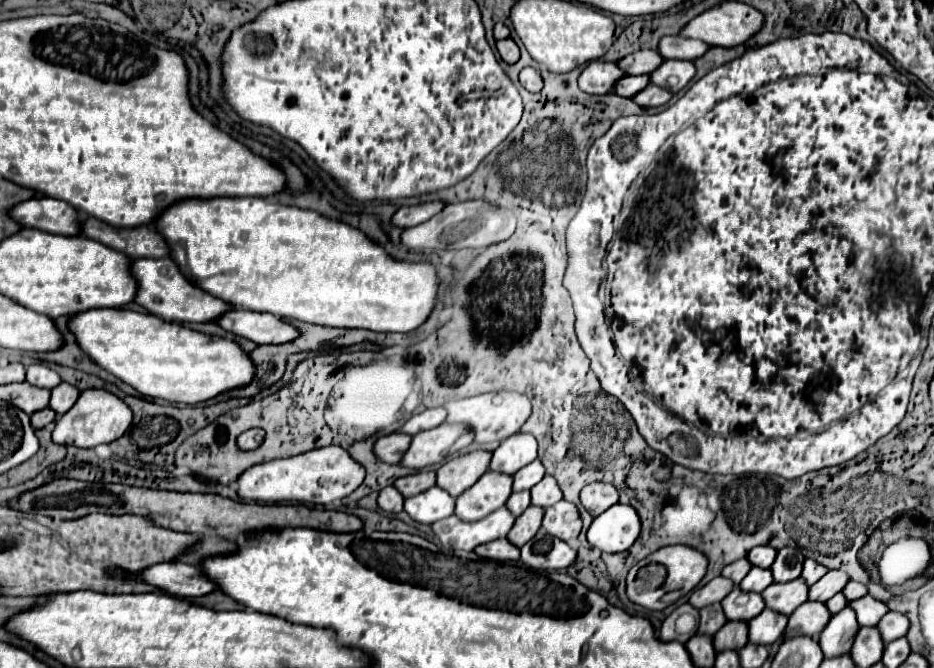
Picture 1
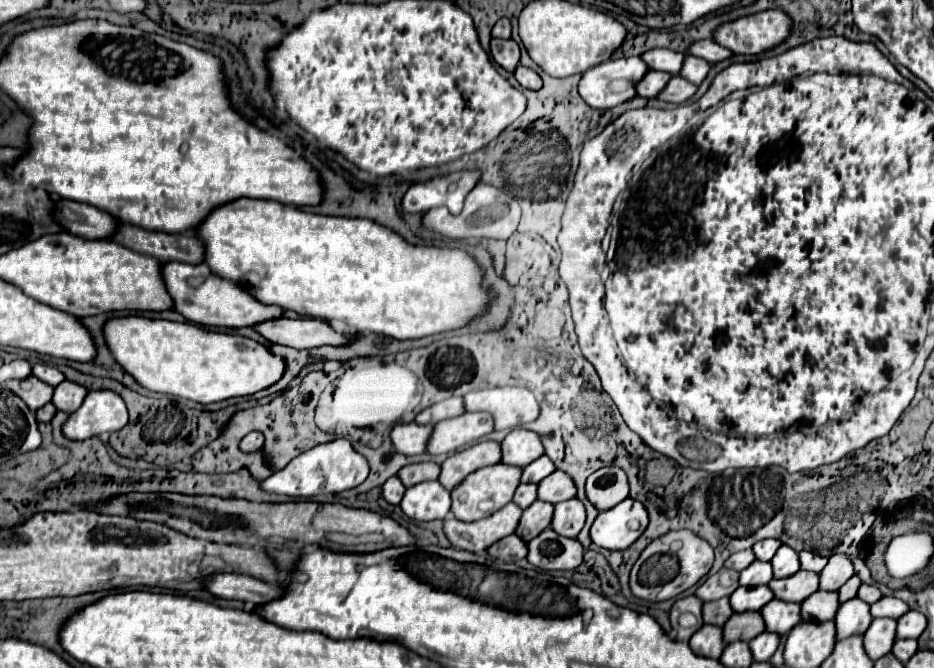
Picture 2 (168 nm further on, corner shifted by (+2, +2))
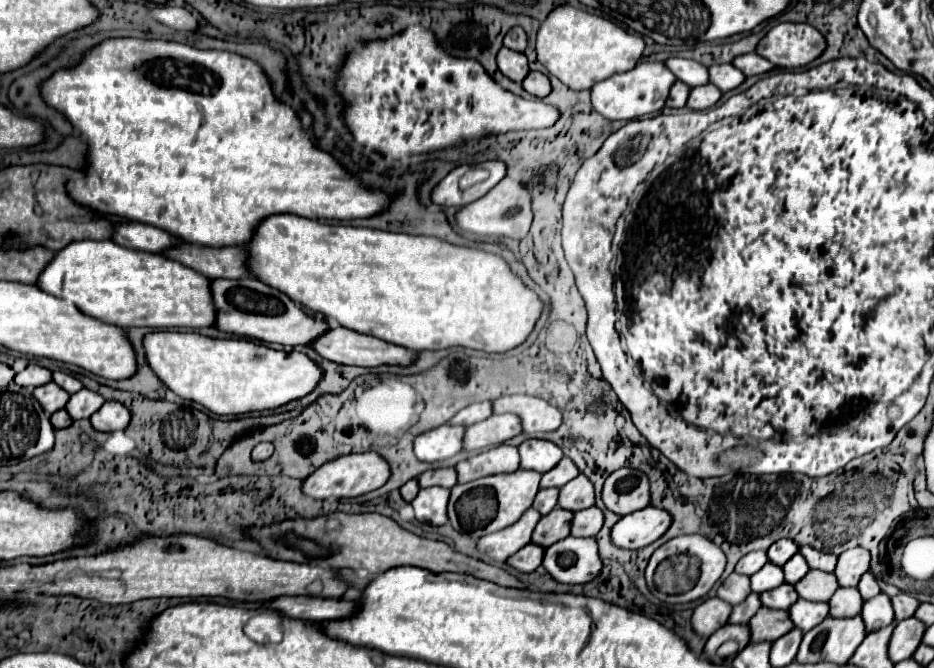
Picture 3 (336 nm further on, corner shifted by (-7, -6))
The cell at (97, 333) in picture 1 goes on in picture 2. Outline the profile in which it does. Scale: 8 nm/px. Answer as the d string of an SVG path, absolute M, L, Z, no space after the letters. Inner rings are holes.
M143 316L109 318L103 324L103 336L113 360L131 374L139 386L199 404L255 394L275 384L285 370L283 358L273 356L259 342L233 334L209 332L189 322L151 320Z

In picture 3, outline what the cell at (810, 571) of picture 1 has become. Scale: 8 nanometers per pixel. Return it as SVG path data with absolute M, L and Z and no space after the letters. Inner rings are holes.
M802 546L800 552L802 552L802 556L806 558L806 562L808 562L810 568L818 568L818 570L824 570L824 572L834 572L836 554L820 552L820 550L812 548L812 546Z

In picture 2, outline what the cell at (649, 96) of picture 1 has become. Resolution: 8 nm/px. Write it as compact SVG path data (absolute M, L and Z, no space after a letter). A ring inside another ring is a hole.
M671 76L671 80L667 82L665 90L661 90L661 94L657 96L663 102L671 102L671 104L681 104L687 98L691 98L695 94L697 86L691 82L685 82L681 76Z

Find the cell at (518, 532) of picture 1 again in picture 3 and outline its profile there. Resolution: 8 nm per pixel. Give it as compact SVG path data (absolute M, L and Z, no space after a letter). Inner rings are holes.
M554 508L550 514L542 516L542 520L538 522L532 534L532 542L542 548L548 548L554 542L570 536L572 518L574 518L574 512L564 510L564 508Z

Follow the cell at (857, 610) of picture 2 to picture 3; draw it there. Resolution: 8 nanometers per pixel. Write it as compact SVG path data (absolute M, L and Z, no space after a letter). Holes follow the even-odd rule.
M880 592L878 596L866 600L862 608L862 618L866 624L866 632L888 626L894 620L894 608L890 606L890 596Z

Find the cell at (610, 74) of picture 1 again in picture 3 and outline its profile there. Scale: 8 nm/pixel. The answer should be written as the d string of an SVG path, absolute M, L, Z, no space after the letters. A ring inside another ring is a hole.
M640 62L634 70L614 74L592 88L592 106L608 120L636 120L664 108L670 86L676 82L674 74L666 70L664 62Z

